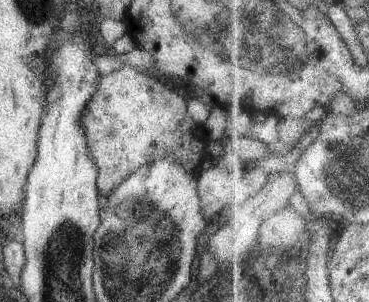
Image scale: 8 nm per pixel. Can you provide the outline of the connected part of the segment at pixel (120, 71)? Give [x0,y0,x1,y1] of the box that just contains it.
[79,63,215,202]

